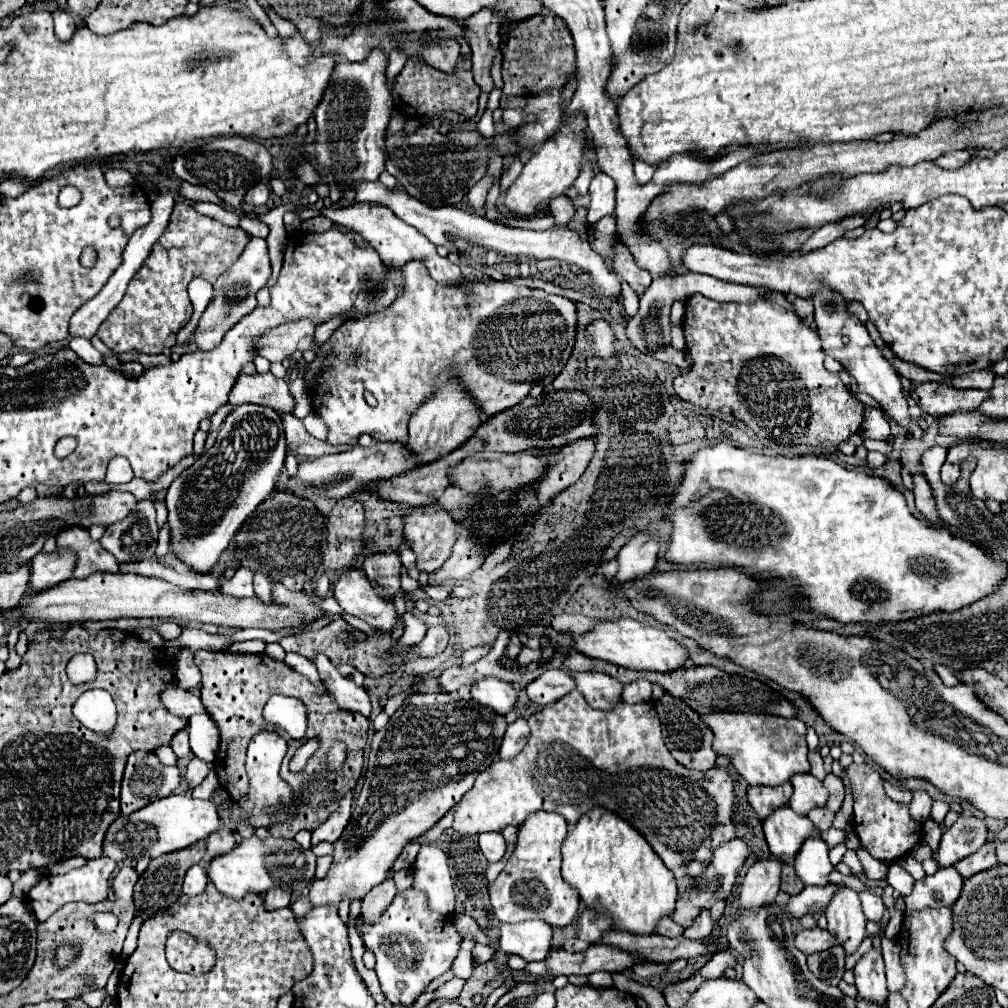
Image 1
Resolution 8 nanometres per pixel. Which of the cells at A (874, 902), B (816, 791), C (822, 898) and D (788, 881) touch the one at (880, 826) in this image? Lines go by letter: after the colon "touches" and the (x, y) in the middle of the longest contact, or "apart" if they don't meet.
A: apart
B: apart
C: apart
D: apart

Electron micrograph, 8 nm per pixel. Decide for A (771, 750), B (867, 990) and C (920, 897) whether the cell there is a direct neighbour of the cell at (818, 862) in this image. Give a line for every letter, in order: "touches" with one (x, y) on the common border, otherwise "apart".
A: apart
B: apart
C: apart

